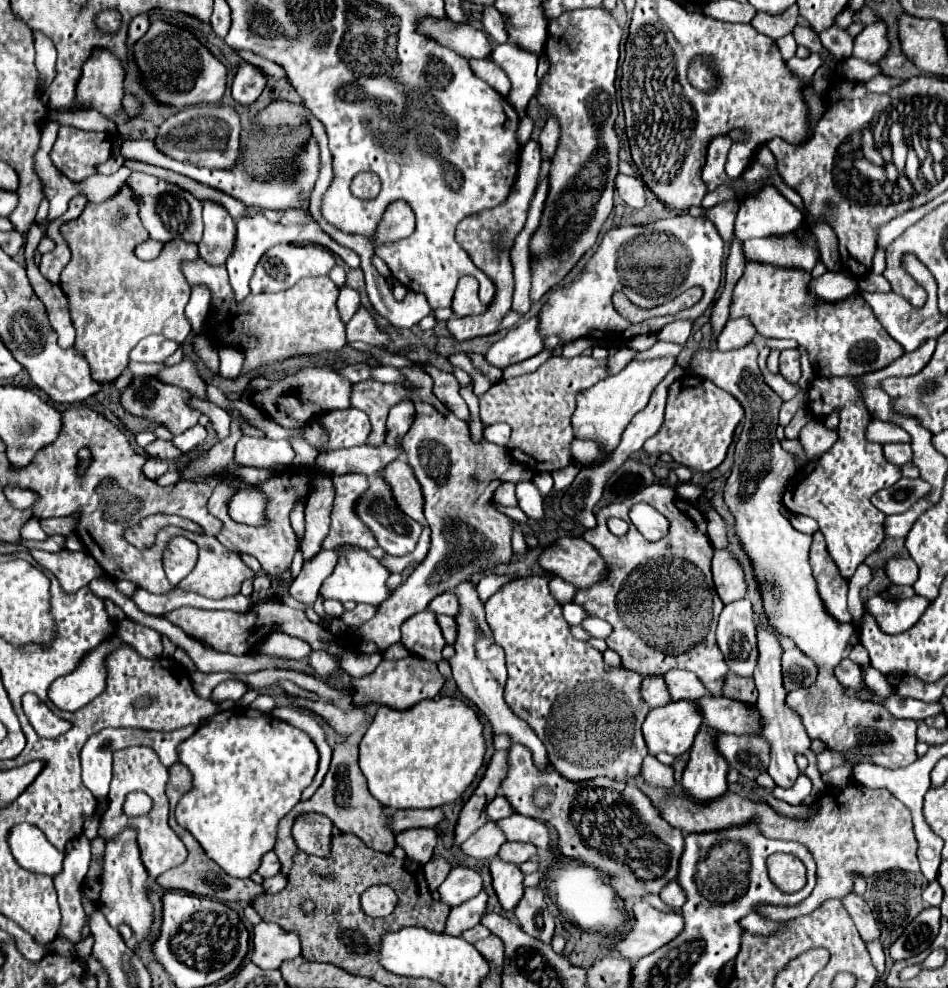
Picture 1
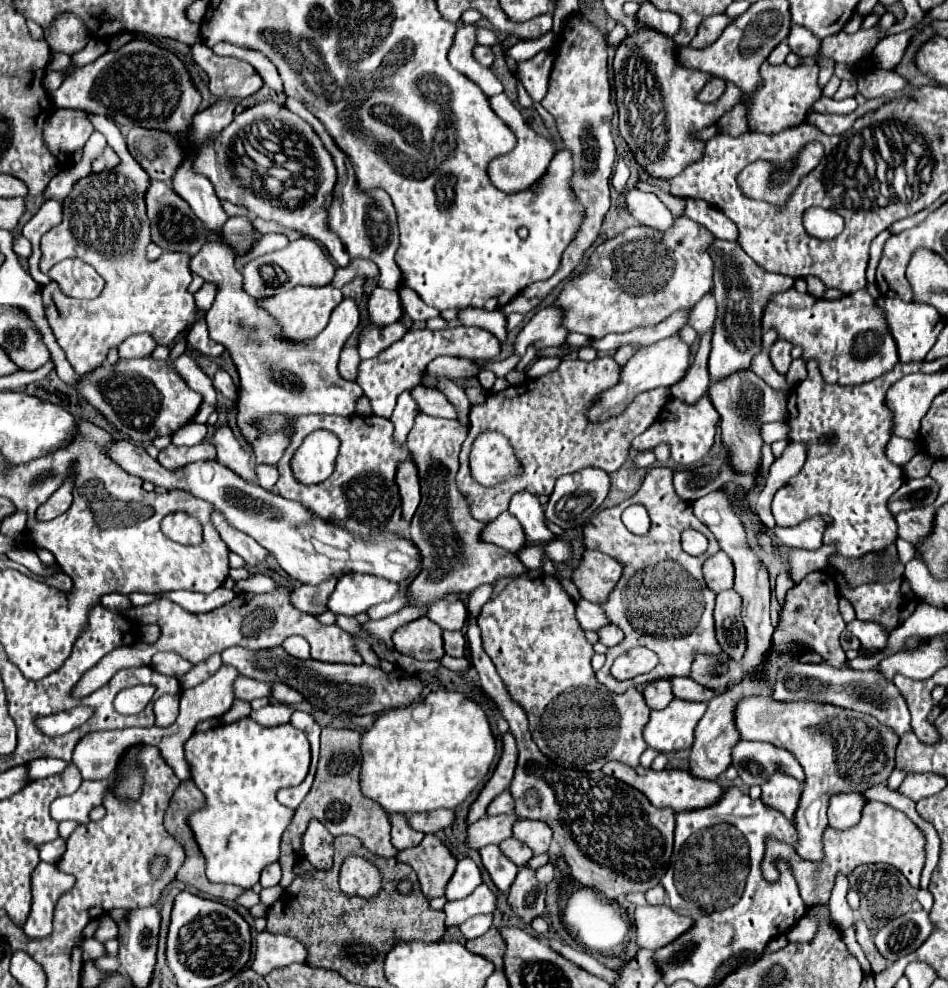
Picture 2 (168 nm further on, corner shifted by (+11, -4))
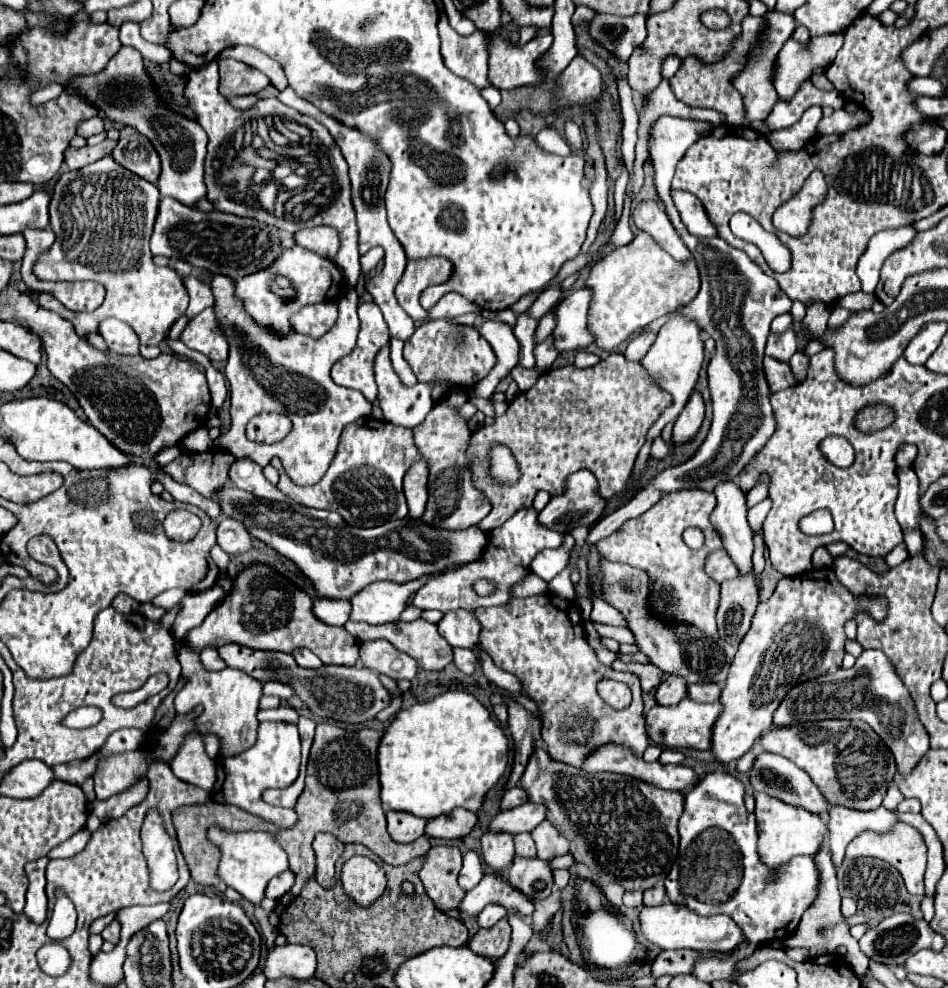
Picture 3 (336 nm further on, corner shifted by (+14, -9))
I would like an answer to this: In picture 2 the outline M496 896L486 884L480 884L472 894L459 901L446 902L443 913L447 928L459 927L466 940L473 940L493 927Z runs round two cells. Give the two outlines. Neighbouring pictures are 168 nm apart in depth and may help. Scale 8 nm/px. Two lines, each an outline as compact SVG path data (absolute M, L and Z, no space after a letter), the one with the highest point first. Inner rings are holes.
M480 884L472 894L459 901L446 902L443 913L447 928L463 926L468 919L480 914L493 914L496 896L486 884Z
M480 914L468 919L459 930L466 940L473 940L486 934L493 926L493 914Z

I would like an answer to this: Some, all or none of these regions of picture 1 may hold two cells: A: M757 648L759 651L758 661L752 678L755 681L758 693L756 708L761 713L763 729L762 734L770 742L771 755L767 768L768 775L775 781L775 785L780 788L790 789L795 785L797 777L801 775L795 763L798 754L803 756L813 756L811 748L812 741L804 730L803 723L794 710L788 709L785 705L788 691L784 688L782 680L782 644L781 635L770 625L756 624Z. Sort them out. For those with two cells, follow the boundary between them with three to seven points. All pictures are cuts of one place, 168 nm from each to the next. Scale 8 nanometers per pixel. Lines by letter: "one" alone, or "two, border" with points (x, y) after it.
A: one

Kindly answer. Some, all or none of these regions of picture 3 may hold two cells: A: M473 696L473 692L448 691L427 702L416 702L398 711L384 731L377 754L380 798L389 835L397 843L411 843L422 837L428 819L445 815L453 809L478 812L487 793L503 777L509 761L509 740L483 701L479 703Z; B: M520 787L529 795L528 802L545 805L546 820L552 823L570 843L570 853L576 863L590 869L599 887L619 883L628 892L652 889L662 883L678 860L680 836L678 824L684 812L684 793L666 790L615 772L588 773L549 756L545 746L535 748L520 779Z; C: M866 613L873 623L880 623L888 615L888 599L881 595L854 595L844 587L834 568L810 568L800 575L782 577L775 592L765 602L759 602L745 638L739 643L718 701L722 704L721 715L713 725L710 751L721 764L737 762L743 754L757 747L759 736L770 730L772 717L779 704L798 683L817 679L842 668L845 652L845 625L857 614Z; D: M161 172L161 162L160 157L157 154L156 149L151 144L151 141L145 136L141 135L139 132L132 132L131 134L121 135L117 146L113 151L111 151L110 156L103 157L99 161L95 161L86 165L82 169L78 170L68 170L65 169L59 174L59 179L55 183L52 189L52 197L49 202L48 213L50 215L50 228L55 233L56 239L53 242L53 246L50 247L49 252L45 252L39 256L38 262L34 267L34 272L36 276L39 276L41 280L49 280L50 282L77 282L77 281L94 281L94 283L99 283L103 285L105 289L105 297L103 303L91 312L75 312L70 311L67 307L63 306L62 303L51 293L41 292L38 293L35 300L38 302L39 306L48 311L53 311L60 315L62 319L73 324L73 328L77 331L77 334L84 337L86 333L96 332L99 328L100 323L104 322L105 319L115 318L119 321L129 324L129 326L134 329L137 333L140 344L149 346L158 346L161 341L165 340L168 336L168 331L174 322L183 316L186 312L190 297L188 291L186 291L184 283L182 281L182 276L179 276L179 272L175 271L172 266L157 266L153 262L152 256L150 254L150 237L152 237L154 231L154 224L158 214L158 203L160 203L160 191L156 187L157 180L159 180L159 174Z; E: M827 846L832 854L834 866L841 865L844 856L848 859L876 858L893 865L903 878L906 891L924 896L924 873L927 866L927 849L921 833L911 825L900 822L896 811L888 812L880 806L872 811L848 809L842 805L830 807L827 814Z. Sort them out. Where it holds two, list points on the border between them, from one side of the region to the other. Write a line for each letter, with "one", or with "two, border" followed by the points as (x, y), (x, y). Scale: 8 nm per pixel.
A: two, border (385, 811), (391, 809), (407, 810), (427, 820)
B: one
C: one
D: two, border (110, 156), (134, 174), (155, 184)
E: two, border (900, 822), (884, 832), (869, 829), (861, 831), (845, 847), (846, 855)

